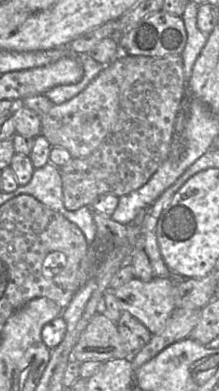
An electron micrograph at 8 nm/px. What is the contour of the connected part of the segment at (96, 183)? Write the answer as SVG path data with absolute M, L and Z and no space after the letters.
M119 53L77 96L64 103L54 104L50 111L41 117L41 135L48 140L52 147L63 147L73 157L68 163L59 167L62 178L63 203L68 210L74 211L83 206L91 206L96 199L105 194L114 194L118 197L127 195L148 182L160 165L173 153L174 126L177 115L188 97L187 81L181 56L170 55L157 58Z

